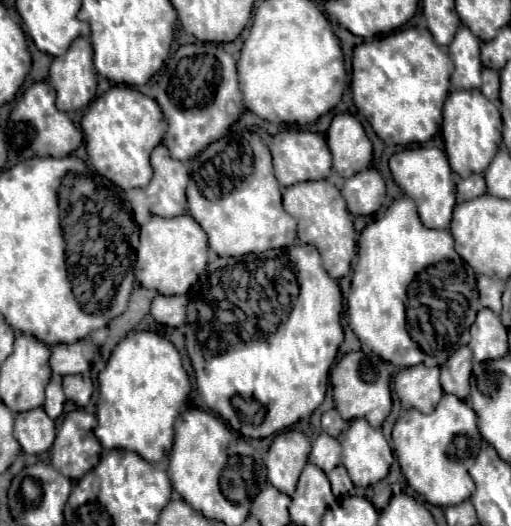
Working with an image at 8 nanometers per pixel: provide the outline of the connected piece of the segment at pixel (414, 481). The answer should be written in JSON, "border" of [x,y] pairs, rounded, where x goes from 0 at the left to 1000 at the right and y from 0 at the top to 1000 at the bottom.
{"border":[[[867,751],[855,778],[840,789],[816,778],[793,781],[769,812],[769,857],[796,918],[855,964],[898,960],[930,933],[914,880],[930,876],[937,842],[941,827],[933,816],[933,789],[914,762],[894,759],[890,751]]]}

